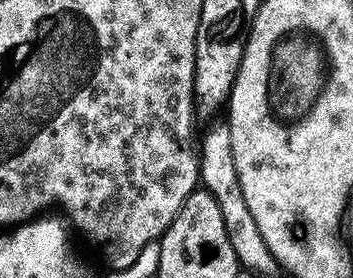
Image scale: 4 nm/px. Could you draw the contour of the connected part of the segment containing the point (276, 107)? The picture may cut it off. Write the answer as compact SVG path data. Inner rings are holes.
M291 28L273 44L267 62L267 110L279 128L301 128L315 112L333 80L333 58L325 38L309 28Z

